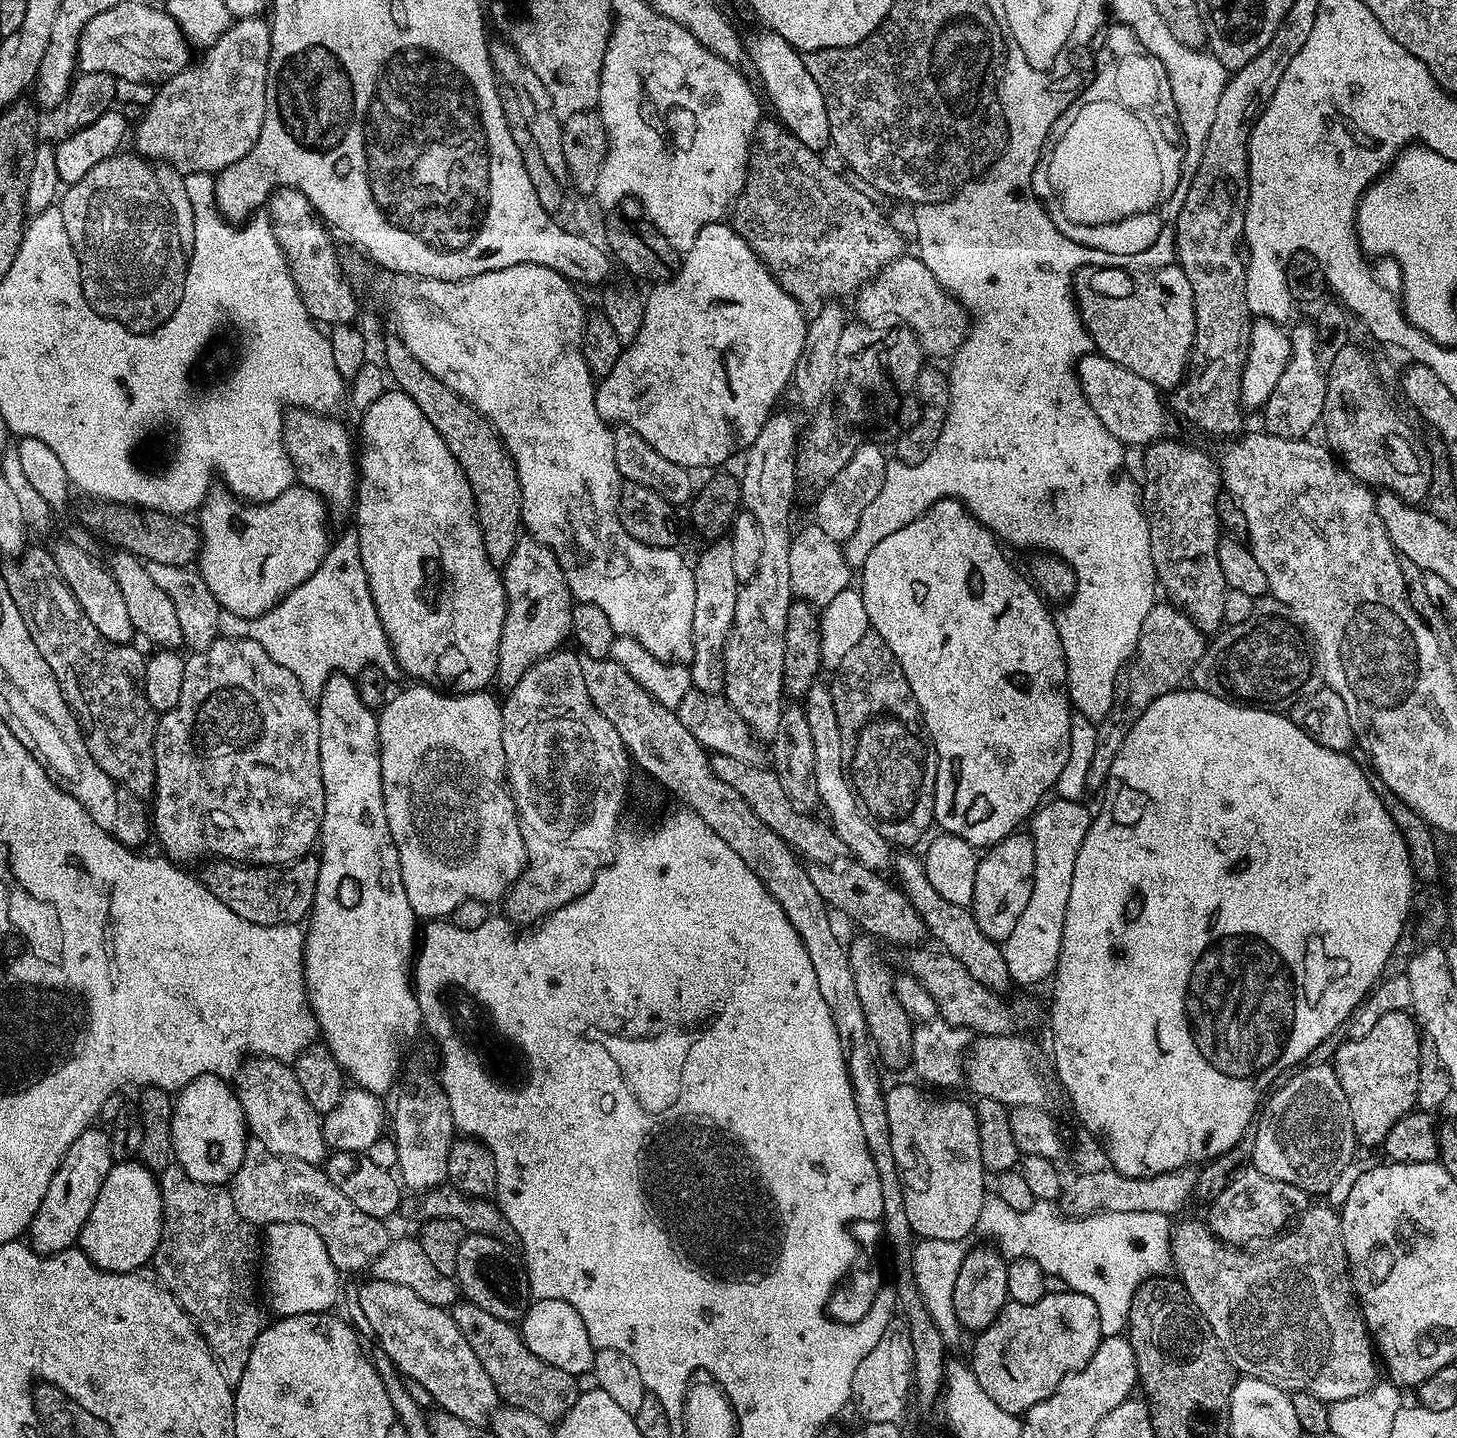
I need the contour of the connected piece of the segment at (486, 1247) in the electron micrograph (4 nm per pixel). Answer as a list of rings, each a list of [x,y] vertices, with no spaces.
[[[477,1232],[465,1235],[462,1246],[458,1246],[454,1279],[463,1299],[482,1306],[482,1310],[486,1310],[486,1314],[494,1314],[494,1318],[519,1322],[528,1311],[530,1293],[525,1269],[517,1253],[498,1238]]]

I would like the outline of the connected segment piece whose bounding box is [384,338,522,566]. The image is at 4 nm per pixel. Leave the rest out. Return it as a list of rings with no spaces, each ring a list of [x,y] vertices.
[[[392,338],[392,341],[385,346],[384,360],[388,363],[388,372],[392,375],[393,382],[396,383],[393,385],[399,391],[410,394],[410,398],[414,398],[414,402],[418,402],[418,410],[422,410],[422,414],[426,414],[426,418],[430,418],[430,422],[436,427],[438,434],[442,434],[446,446],[450,446],[450,454],[454,454],[454,458],[462,466],[462,470],[470,482],[470,490],[474,494],[476,517],[480,523],[480,533],[482,542],[486,546],[486,554],[492,564],[503,566],[514,554],[516,543],[522,539],[520,483],[512,456],[504,449],[499,434],[492,429],[487,418],[476,411],[471,404],[467,404],[454,390],[450,390],[445,384],[438,382],[438,378],[434,378],[434,374],[430,374],[430,370],[426,370],[426,366],[422,366],[422,362],[418,362],[418,358],[414,358],[414,354],[410,354],[410,350],[406,350],[406,346],[399,338]]]

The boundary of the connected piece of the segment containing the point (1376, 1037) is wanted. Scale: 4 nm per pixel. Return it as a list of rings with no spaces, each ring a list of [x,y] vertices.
[[[1411,1011],[1382,1014],[1367,1034],[1357,1040],[1344,1040],[1336,1057],[1331,1057],[1338,1082],[1346,1090],[1346,1102],[1350,1102],[1350,1118],[1361,1149],[1379,1149],[1396,1123],[1416,1108],[1421,1039],[1421,1029]]]

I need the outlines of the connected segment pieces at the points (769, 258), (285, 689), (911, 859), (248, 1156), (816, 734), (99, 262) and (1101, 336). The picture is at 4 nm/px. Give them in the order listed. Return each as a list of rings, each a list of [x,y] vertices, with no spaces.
[[[761,119],[748,150],[744,188],[730,209],[732,228],[808,318],[819,314],[833,297],[851,297],[859,292],[880,269],[906,252],[899,230],[880,213],[879,206],[867,196],[869,193],[863,187],[855,188],[851,179],[843,180],[820,156],[823,155],[817,149],[802,146],[775,119]]]
[[[218,638],[206,650],[192,652],[185,659],[178,706],[159,717],[152,749],[156,760],[156,801],[151,801],[150,819],[155,839],[160,839],[164,847],[163,855],[167,859],[180,866],[189,866],[195,860],[203,861],[211,856],[249,866],[287,866],[313,851],[312,843],[317,843],[320,820],[324,816],[324,783],[320,777],[320,714],[317,705],[302,690],[298,678],[294,678],[286,666],[278,666],[278,662],[274,662],[274,658],[270,658],[270,654],[258,646],[258,642]]]
[[[908,850],[901,852],[904,853],[901,856],[899,853],[894,860],[894,869],[896,868],[894,880],[922,918],[925,933],[931,939],[933,936],[940,943],[937,945],[948,955],[958,958],[958,962],[962,962],[962,966],[966,966],[966,970],[970,970],[972,977],[978,978],[978,982],[982,982],[982,986],[986,986],[991,992],[1004,994],[1008,987],[1013,987],[1014,981],[1009,967],[1006,966],[1003,947],[986,934],[982,934],[982,926],[978,926],[971,907],[957,906],[955,902],[942,898],[938,894],[938,890],[934,890],[930,878],[926,878],[924,861],[919,855],[911,856],[908,853],[911,851]]]
[[[255,1138],[249,1139],[242,1166],[238,1166],[230,1181],[230,1191],[238,1214],[254,1226],[302,1222],[318,1230],[322,1242],[326,1242],[330,1260],[341,1274],[371,1269],[373,1262],[389,1246],[387,1223],[370,1214],[362,1214],[317,1165],[287,1160],[285,1156],[266,1150]]]
[[[827,683],[813,684],[807,695],[802,698],[806,722],[810,722],[810,734],[814,737],[814,786],[818,786],[818,798],[822,808],[828,811],[827,823],[846,842],[848,856],[864,868],[873,868],[883,873],[884,867],[894,860],[893,845],[882,834],[878,834],[876,825],[866,815],[861,803],[856,799],[852,785],[848,783],[846,765],[842,758],[842,730],[838,730],[838,714],[834,710],[834,698]]]
[[[117,154],[98,162],[86,178],[67,185],[66,191],[59,197],[58,207],[62,210],[62,222],[66,222],[66,234],[70,234],[70,246],[74,246],[88,305],[99,316],[117,320],[129,332],[152,332],[166,323],[174,310],[178,310],[188,262],[153,165],[139,154],[124,155]]]
[[[1173,262],[1164,268],[1151,270],[1129,270],[1126,268],[1081,268],[1074,277],[1074,291],[1076,294],[1076,309],[1080,311],[1082,322],[1092,339],[1093,349],[1099,355],[1110,358],[1110,362],[1118,362],[1118,366],[1126,366],[1126,370],[1134,370],[1138,378],[1146,378],[1154,387],[1161,390],[1175,390],[1184,380],[1184,373],[1188,370],[1188,359],[1192,356],[1192,343],[1196,333],[1196,319],[1194,318],[1194,290],[1190,290],[1190,278],[1180,269],[1179,264]]]

